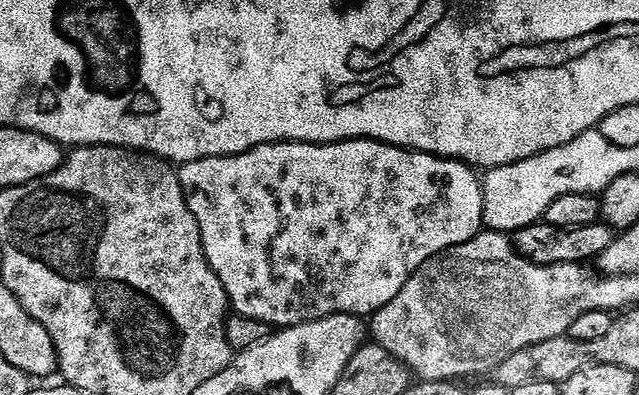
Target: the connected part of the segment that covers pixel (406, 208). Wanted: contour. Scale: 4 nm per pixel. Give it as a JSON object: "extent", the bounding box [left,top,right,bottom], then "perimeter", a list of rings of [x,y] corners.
{"extent":[179,141,485,330],"perimeter":[[[280,141],[277,145],[260,145],[250,153],[240,153],[234,157],[208,157],[187,161],[179,169],[185,202],[191,215],[195,215],[195,223],[199,223],[205,258],[223,283],[232,312],[238,317],[257,320],[278,330],[340,313],[369,319],[383,307],[387,307],[387,303],[391,303],[391,299],[395,299],[395,295],[403,291],[411,275],[415,275],[415,271],[419,271],[423,263],[451,247],[467,243],[482,232],[485,219],[481,190],[483,181],[476,175],[478,176],[464,161],[451,161],[448,157],[437,157],[433,153],[401,149],[398,145],[384,145],[382,141],[337,141],[334,145]]]}

